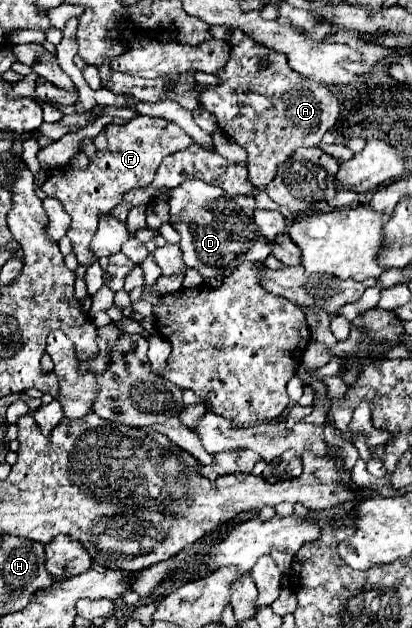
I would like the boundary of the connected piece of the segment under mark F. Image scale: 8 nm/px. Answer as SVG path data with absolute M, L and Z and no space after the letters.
M142 114L128 120L126 124L108 124L104 132L108 136L110 154L98 152L96 158L90 160L90 166L86 170L72 170L70 166L54 170L42 184L46 196L60 200L64 204L64 210L72 218L68 238L72 240L72 248L78 262L84 266L98 262L98 258L90 250L90 242L98 228L98 214L110 212L116 204L120 204L124 192L148 186L154 180L156 170L166 156L184 150L192 144L192 138L174 122Z

